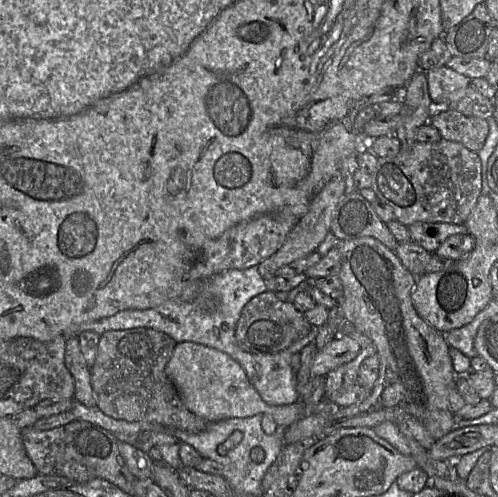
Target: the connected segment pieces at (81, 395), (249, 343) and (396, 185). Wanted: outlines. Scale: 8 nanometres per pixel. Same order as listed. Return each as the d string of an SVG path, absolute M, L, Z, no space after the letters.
M79 335L71 336L66 341L65 365L74 379L73 400L89 408L96 406L91 385L91 369L81 352Z
M265 291L253 297L242 309L237 322L235 338L238 346L248 353L277 354L312 330L304 313L299 312L293 303L279 300L272 291Z
M441 139L434 143L415 141L410 148L390 157L378 157L371 173L371 189L376 197L389 205L395 219L406 227L415 222L464 224L475 208L481 192L481 160L459 142Z

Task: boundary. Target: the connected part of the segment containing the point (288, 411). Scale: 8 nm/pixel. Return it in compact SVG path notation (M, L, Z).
M194 342L178 343L166 366L166 374L175 386L185 407L207 422L218 422L228 418L243 418L255 414L270 415L279 427L288 428L306 415L300 399L293 404L269 406L250 383L242 366L226 353Z

